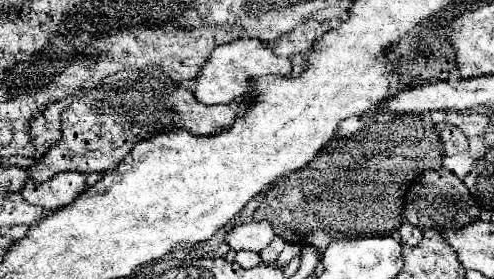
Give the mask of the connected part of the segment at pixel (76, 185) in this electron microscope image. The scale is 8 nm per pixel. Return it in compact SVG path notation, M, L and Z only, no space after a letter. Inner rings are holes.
M67 171L67 173L57 173L55 177L51 177L49 181L41 183L41 185L27 183L21 189L21 195L29 203L39 205L43 209L57 209L57 207L69 205L85 189L87 189L85 175Z

